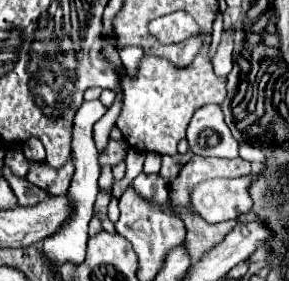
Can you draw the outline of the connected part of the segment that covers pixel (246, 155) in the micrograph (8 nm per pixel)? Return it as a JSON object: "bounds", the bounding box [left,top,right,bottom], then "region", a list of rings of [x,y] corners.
{"bounds":[239,143,265,164],"region":[[[242,143],[239,147],[239,156],[256,164],[261,164],[265,161],[265,155],[261,149],[257,149],[253,145],[245,145],[245,143]]]}

